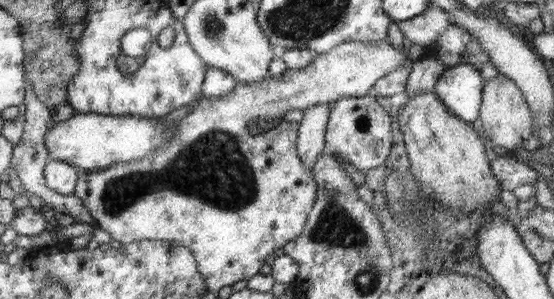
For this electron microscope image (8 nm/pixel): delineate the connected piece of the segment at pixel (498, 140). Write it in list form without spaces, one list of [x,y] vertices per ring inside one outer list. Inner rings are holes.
[[[498,73],[496,79],[486,81],[483,86],[482,110],[479,112],[484,135],[489,137],[494,149],[512,153],[518,147],[524,147],[526,139],[532,137],[532,115],[526,97],[514,80]]]

